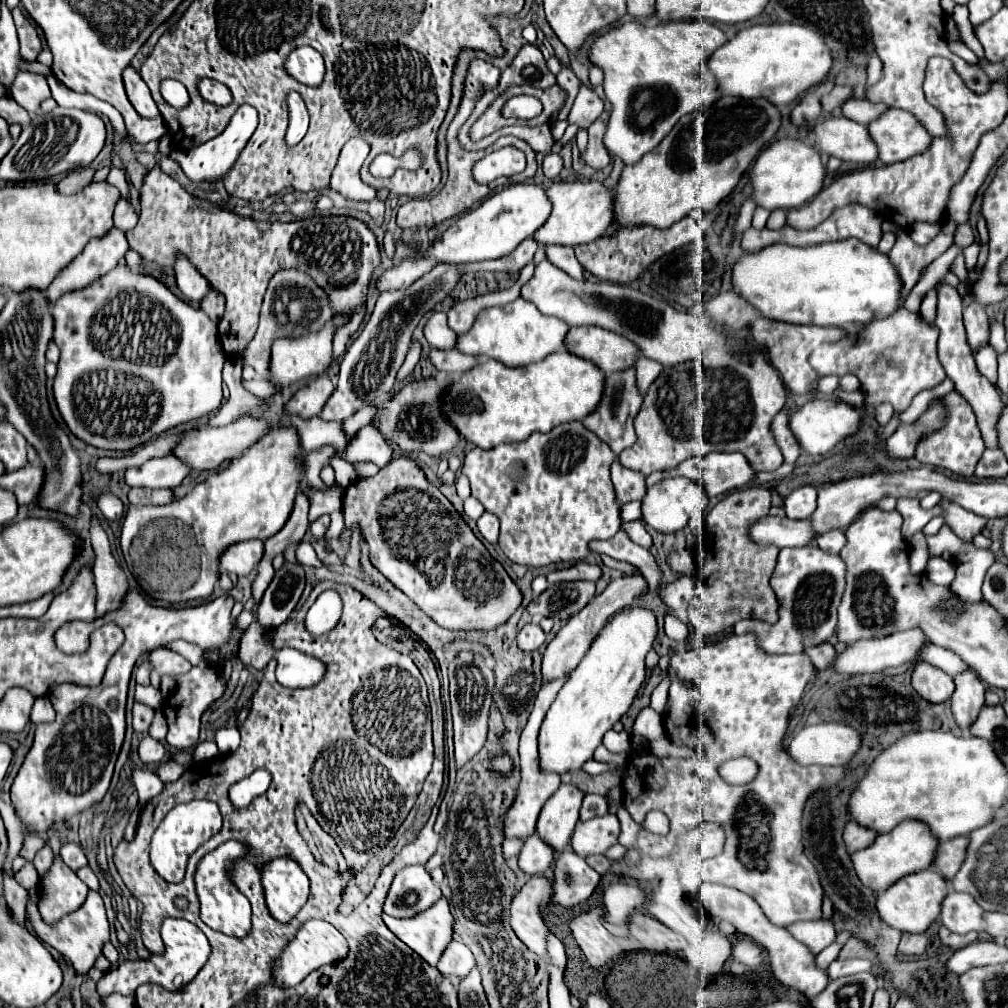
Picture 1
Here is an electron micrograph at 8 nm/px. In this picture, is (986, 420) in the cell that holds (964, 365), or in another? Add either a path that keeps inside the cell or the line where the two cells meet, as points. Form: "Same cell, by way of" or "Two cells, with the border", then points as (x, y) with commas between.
Same cell, by way of (970, 393)

